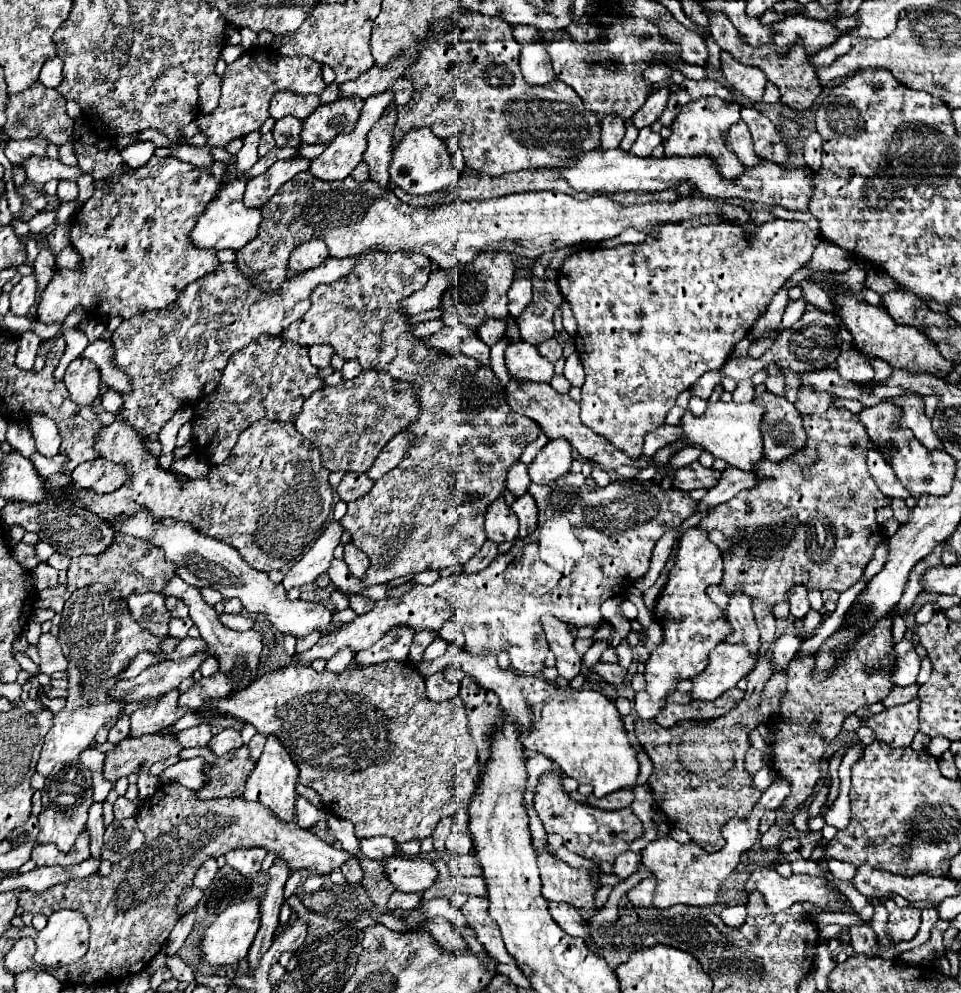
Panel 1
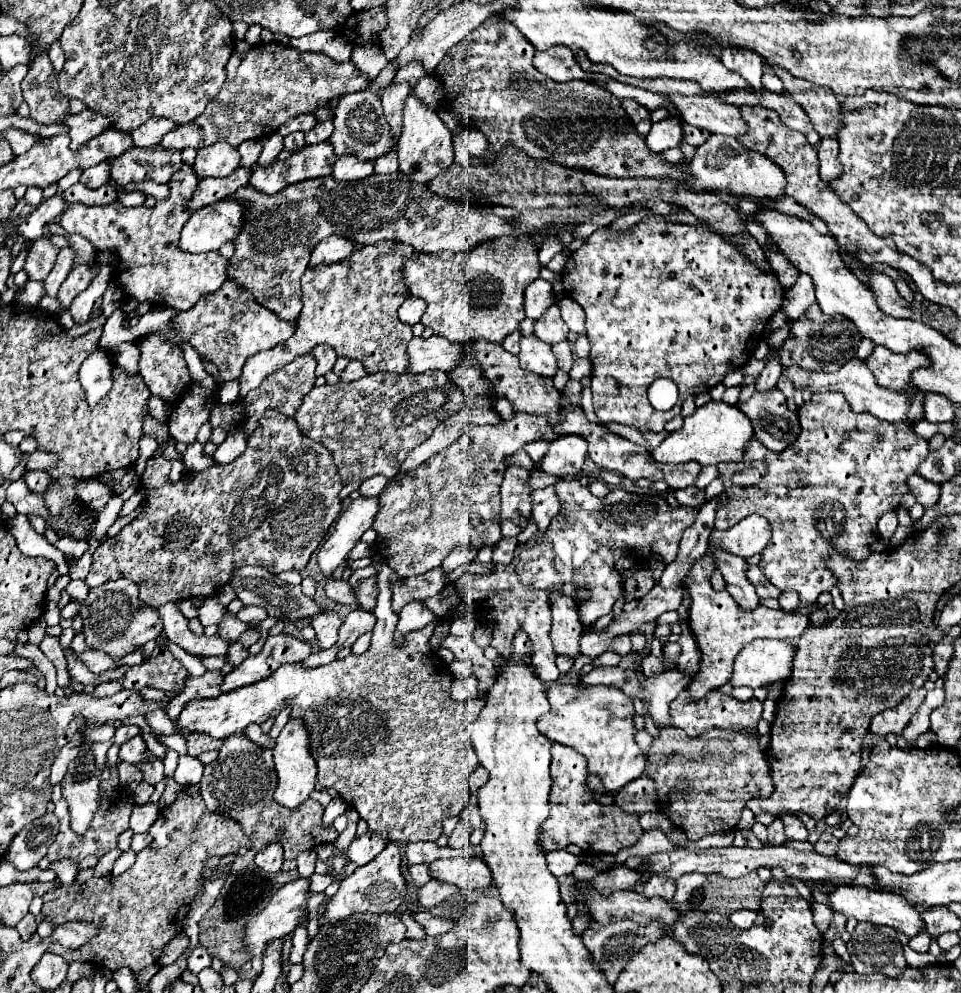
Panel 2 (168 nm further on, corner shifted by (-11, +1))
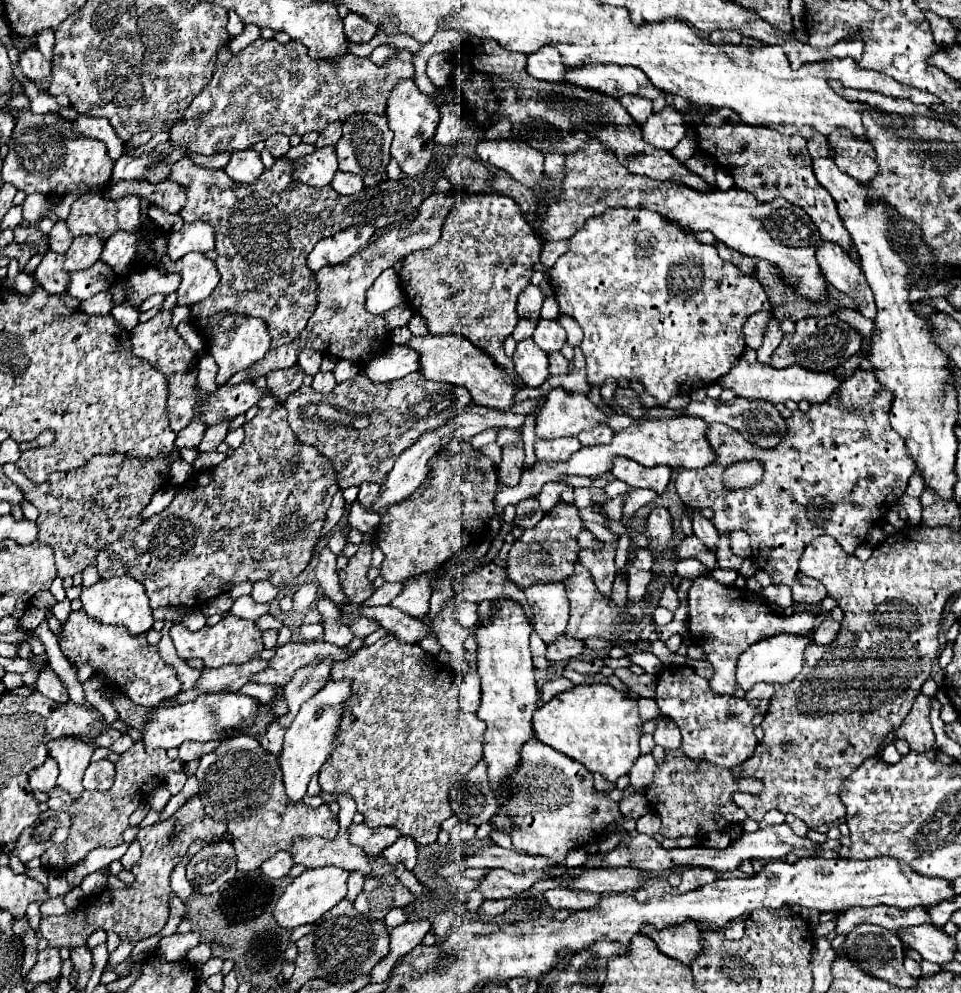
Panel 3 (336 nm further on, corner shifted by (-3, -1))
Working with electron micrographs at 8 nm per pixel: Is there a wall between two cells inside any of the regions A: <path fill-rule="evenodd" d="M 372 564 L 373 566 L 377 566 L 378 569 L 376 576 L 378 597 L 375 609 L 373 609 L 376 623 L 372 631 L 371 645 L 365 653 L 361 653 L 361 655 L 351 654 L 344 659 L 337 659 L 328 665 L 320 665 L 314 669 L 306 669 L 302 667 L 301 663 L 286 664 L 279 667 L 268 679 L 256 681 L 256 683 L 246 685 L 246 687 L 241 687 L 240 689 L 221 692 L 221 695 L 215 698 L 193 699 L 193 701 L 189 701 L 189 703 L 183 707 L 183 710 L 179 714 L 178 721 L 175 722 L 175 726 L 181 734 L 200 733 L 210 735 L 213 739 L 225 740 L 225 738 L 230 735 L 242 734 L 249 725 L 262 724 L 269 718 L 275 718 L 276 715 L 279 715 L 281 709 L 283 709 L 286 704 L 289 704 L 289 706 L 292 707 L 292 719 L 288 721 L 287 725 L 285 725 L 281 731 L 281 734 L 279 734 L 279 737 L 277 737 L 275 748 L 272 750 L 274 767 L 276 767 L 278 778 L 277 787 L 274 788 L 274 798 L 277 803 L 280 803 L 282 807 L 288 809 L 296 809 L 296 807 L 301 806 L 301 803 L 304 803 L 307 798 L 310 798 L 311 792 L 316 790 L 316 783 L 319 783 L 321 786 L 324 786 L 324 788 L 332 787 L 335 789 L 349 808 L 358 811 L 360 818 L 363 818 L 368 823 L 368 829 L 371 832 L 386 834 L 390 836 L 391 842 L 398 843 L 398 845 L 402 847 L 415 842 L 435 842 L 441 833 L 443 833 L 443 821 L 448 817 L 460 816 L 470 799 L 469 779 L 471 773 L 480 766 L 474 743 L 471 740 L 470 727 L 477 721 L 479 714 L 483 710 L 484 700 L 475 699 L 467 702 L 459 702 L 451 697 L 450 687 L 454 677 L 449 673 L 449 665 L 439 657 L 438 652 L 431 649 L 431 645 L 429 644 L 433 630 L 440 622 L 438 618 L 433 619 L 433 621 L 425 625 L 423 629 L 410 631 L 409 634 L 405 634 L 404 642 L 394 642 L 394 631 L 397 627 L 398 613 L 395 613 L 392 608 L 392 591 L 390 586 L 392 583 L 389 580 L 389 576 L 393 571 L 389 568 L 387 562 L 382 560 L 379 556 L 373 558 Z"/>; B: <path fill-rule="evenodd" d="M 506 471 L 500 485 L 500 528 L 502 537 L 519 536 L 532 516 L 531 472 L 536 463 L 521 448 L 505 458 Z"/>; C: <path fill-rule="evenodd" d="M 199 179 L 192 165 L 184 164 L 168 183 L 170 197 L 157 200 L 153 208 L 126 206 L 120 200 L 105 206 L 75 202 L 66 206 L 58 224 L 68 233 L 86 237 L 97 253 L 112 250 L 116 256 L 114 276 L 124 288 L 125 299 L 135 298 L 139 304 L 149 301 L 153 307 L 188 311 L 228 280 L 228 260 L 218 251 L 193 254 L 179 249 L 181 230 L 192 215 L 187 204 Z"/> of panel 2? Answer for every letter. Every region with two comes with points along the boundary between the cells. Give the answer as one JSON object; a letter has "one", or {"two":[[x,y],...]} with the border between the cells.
{"A":{"two":[[292,718],[300,718],[308,730],[309,750],[316,763],[317,782]]},"B":{"two":[[506,466],[520,465],[531,470]]},"C":"one"}

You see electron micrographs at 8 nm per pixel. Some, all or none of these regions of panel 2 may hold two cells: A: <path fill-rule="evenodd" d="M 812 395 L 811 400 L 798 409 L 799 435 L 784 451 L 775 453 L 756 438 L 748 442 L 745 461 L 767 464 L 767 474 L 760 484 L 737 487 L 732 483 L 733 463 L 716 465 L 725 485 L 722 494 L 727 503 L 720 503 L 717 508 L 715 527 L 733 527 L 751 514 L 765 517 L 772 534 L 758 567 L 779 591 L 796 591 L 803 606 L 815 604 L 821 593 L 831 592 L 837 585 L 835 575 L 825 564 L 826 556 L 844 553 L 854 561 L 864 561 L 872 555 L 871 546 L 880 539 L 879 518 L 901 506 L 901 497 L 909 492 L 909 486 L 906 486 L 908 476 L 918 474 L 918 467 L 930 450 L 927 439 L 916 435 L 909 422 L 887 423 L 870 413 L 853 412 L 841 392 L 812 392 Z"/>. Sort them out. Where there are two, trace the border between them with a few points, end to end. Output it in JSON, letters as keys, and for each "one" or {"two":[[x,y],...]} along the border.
{"A":"one"}

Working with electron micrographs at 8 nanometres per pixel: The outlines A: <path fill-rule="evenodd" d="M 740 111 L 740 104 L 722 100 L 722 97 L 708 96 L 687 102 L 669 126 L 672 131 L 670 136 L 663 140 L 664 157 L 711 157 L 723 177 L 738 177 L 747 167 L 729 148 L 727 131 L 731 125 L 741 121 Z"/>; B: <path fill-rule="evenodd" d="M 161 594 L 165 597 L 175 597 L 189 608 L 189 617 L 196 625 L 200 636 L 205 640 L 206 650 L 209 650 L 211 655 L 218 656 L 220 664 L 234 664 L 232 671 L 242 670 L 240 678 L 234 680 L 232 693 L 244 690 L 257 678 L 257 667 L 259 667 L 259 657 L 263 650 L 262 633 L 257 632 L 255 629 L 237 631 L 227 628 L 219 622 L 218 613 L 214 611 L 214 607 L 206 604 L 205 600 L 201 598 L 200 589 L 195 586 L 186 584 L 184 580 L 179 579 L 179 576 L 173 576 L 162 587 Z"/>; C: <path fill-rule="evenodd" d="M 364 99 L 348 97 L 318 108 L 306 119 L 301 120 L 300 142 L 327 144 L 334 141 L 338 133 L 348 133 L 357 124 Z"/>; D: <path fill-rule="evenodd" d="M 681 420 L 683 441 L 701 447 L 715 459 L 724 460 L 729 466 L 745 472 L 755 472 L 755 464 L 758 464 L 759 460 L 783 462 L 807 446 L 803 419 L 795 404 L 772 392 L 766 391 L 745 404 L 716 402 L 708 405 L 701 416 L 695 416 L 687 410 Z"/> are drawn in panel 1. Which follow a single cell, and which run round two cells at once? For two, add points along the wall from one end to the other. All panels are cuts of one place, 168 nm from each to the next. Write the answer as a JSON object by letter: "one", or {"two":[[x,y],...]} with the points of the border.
{"A":"one","B":"one","C":"one","D":{"two":[[752,401],[759,403],[764,408],[760,428],[762,453],[765,458]]}}

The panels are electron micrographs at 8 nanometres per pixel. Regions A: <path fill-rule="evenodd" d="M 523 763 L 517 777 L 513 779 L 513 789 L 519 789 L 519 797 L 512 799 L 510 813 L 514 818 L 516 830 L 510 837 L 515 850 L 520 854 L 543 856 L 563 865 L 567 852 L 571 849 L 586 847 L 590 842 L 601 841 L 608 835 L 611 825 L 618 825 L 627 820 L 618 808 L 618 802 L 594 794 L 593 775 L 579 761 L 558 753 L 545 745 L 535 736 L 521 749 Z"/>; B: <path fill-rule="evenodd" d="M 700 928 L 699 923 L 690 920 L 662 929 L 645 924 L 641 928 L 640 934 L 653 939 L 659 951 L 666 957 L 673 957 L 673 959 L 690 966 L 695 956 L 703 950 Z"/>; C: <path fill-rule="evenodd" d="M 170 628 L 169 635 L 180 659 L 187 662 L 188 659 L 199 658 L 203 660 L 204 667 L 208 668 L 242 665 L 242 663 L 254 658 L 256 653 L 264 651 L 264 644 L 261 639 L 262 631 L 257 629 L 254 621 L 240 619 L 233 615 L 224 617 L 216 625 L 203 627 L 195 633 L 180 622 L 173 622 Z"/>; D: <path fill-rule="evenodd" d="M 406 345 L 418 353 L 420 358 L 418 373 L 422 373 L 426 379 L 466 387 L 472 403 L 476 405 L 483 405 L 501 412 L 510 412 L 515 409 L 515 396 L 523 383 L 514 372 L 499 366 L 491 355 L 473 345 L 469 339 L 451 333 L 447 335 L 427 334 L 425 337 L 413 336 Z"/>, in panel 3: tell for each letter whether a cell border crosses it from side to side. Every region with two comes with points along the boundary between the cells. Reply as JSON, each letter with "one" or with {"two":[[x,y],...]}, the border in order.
{"A":"one","B":"one","C":"one","D":"one"}

